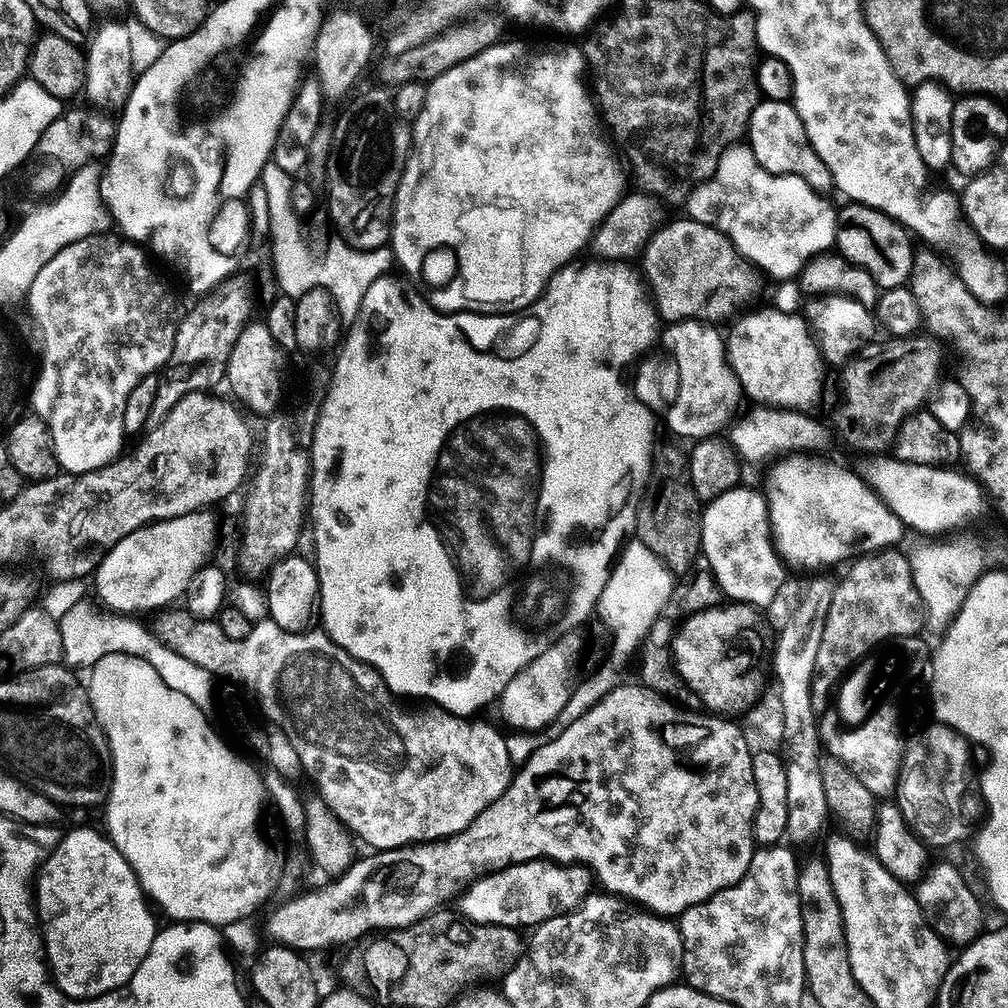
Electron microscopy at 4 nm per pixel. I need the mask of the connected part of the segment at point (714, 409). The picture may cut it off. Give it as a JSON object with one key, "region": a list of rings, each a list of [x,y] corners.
{"region":[[[678,320],[667,325],[663,329],[662,342],[663,347],[673,356],[678,364],[678,386],[676,396],[672,403],[666,409],[668,416],[668,428],[676,436],[689,436],[689,441],[695,442],[705,438],[715,437],[717,434],[729,425],[733,419],[732,414],[736,407],[742,401],[742,389],[734,370],[728,361],[728,349],[726,347],[725,337],[722,335],[719,327],[703,320]]]}

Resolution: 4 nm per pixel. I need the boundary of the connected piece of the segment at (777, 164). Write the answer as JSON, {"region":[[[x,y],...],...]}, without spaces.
{"region":[[[761,99],[754,114],[750,114],[746,143],[751,148],[754,158],[767,172],[779,176],[800,176],[804,181],[824,194],[833,187],[830,170],[826,170],[826,162],[818,158],[814,146],[810,146],[806,130],[802,126],[802,118],[798,118],[795,108],[786,100]]]}

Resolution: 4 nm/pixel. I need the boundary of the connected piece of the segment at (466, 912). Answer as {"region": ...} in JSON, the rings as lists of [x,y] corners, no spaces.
{"region":[[[528,860],[524,864],[512,864],[501,872],[492,872],[489,876],[482,876],[473,880],[459,897],[459,915],[473,924],[501,924],[507,928],[517,930],[527,929],[529,926],[540,924],[552,916],[560,916],[580,904],[589,896],[594,888],[594,877],[589,869],[578,864],[558,864],[555,860]]]}

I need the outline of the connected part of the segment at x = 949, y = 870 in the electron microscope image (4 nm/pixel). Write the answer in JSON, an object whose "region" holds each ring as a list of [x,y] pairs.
{"region":[[[944,860],[941,864],[933,863],[914,884],[914,895],[922,910],[926,923],[940,935],[940,939],[949,945],[967,946],[981,935],[984,924],[984,908],[978,897],[972,893],[964,876],[951,864]]]}

